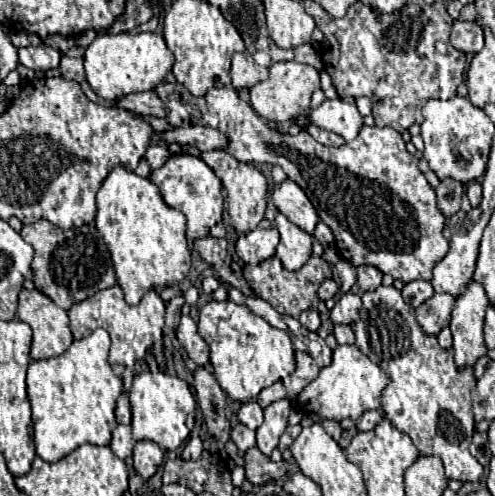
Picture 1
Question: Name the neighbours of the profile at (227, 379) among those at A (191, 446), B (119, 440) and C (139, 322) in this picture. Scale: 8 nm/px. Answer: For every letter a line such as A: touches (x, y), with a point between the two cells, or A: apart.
A: apart
B: apart
C: apart

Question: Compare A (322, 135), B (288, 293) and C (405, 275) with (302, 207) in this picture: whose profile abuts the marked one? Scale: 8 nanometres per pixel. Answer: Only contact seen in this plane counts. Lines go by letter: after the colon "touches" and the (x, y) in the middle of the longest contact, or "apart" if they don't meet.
A: apart
B: apart
C: touches (306, 196)

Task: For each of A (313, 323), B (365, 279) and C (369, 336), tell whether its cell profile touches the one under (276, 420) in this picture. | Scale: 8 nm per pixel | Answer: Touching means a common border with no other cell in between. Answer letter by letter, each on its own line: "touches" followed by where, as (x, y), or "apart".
A: apart
B: apart
C: apart

